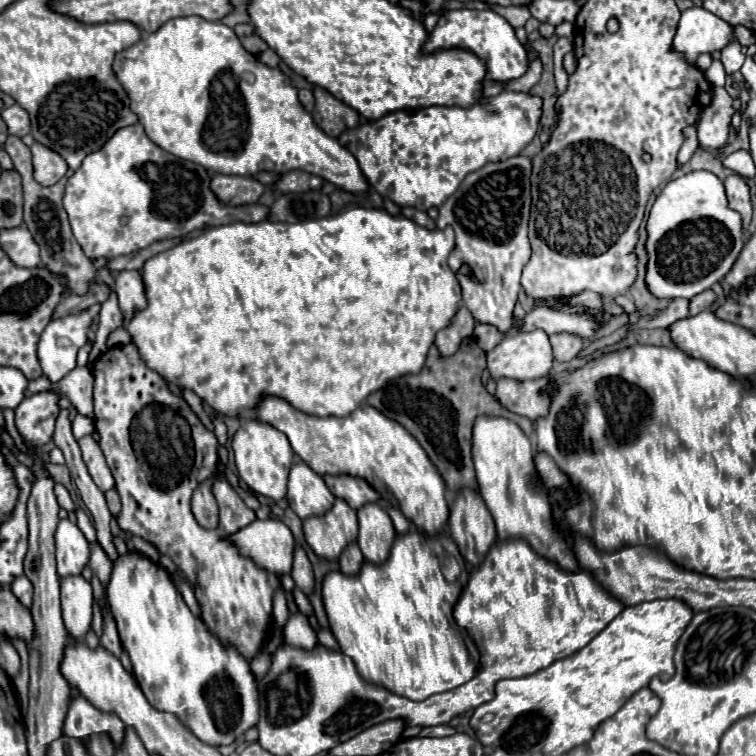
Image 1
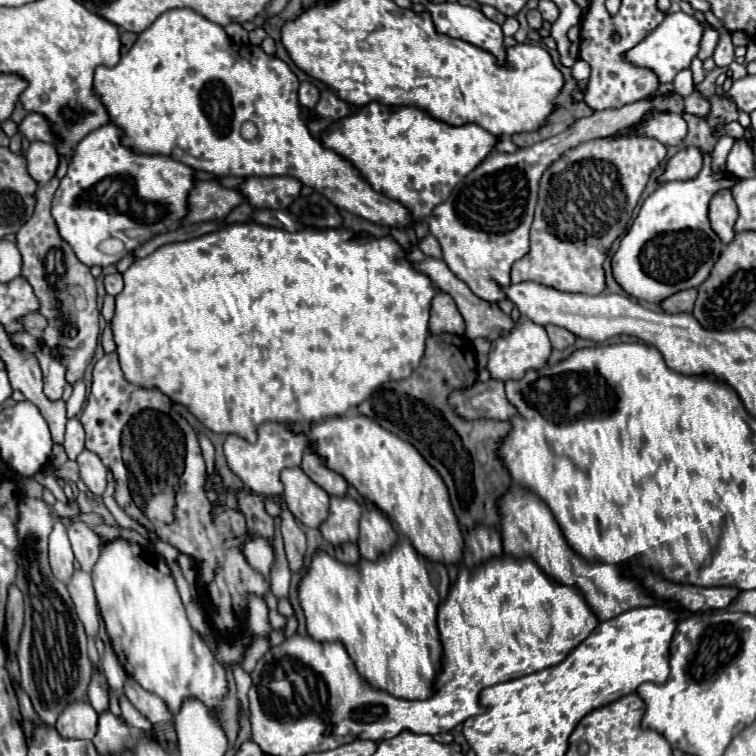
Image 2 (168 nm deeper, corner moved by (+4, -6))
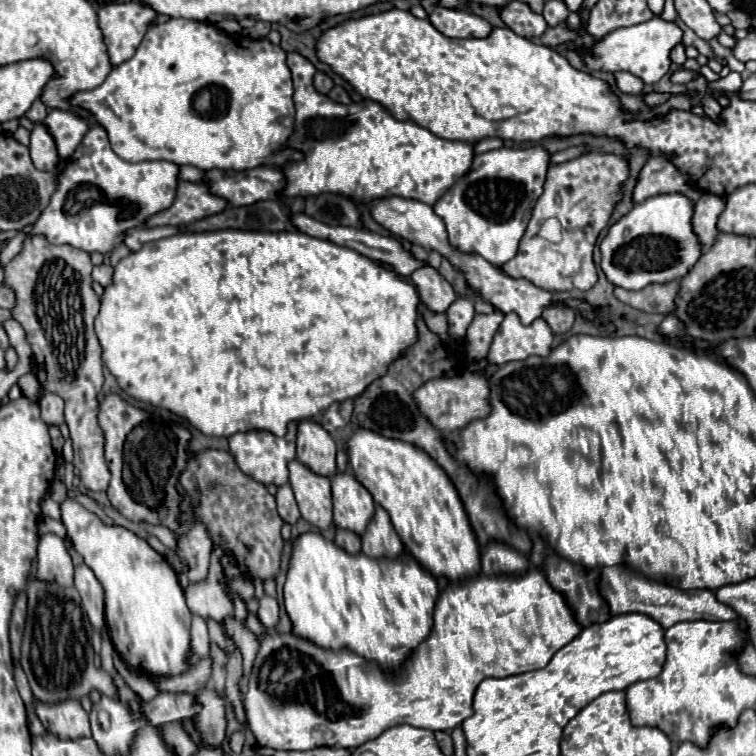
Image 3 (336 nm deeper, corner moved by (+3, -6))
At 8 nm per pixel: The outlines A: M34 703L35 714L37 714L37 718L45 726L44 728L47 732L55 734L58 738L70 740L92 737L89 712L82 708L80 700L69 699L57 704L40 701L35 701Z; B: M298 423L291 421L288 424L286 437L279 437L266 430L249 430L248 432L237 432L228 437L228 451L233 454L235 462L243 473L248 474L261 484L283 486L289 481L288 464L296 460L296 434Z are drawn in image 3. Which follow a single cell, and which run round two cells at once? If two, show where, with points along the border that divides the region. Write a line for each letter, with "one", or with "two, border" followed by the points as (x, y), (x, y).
A: one
B: one

